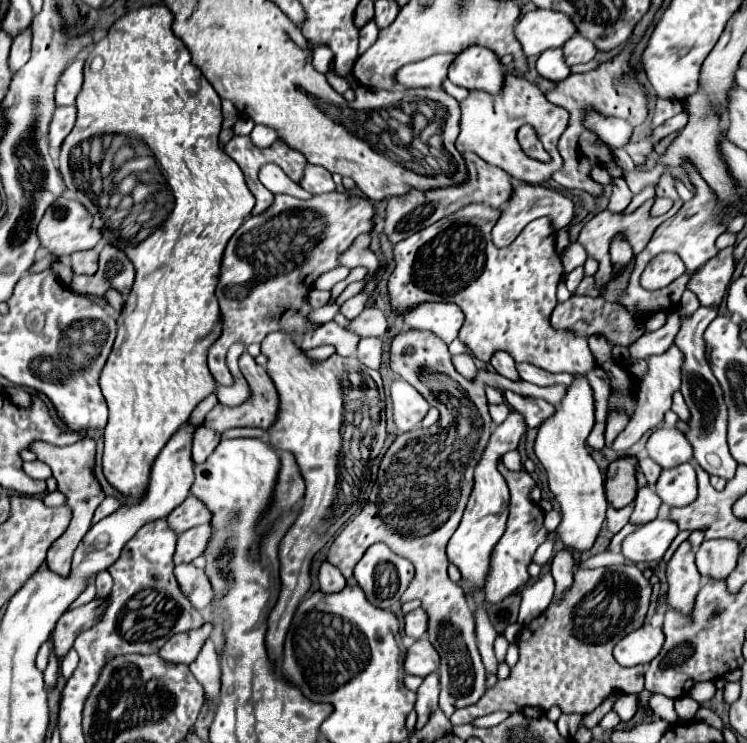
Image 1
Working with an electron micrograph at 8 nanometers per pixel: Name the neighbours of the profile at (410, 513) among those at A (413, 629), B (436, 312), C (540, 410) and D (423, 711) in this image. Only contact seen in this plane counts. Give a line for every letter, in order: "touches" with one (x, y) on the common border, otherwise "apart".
A: touches (427, 619)
B: touches (428, 331)
C: touches (531, 397)
D: touches (439, 688)

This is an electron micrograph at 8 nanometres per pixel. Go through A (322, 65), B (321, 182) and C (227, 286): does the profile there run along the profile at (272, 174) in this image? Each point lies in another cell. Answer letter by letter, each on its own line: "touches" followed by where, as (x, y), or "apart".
A: apart
B: touches (303, 189)
C: touches (293, 196)

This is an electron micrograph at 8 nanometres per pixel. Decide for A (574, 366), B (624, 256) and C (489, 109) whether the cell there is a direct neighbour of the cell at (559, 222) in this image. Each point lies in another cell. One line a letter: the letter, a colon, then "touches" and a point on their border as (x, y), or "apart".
A: touches (520, 232)
B: apart
C: touches (530, 183)

